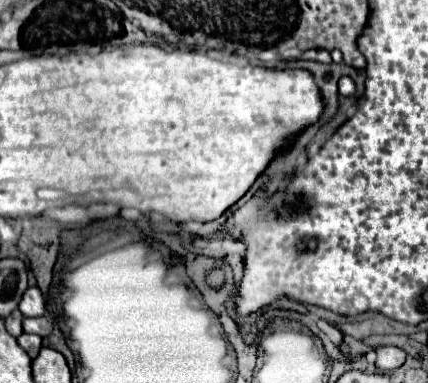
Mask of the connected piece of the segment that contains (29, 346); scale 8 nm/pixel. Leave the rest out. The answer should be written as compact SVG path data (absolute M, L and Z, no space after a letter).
M21 334L21 336L17 338L17 342L19 342L19 346L29 354L31 360L37 358L37 354L39 354L39 350L41 350L41 338L39 338L37 334Z

